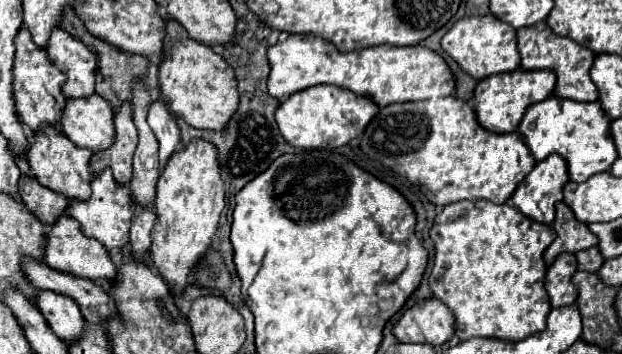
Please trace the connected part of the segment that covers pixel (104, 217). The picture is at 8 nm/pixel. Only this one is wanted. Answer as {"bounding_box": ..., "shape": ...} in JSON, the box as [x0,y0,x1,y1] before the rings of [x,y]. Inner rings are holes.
{"bounding_box":[67,169,137,251],"shape":[[[105,169],[101,175],[93,177],[91,189],[93,189],[93,197],[89,201],[83,201],[83,203],[71,201],[67,213],[81,223],[83,233],[87,233],[87,237],[97,239],[109,251],[123,249],[129,243],[129,229],[131,229],[131,221],[133,221],[135,211],[137,211],[137,205],[131,197],[129,187],[119,187],[119,183],[115,183],[111,171]]]}

